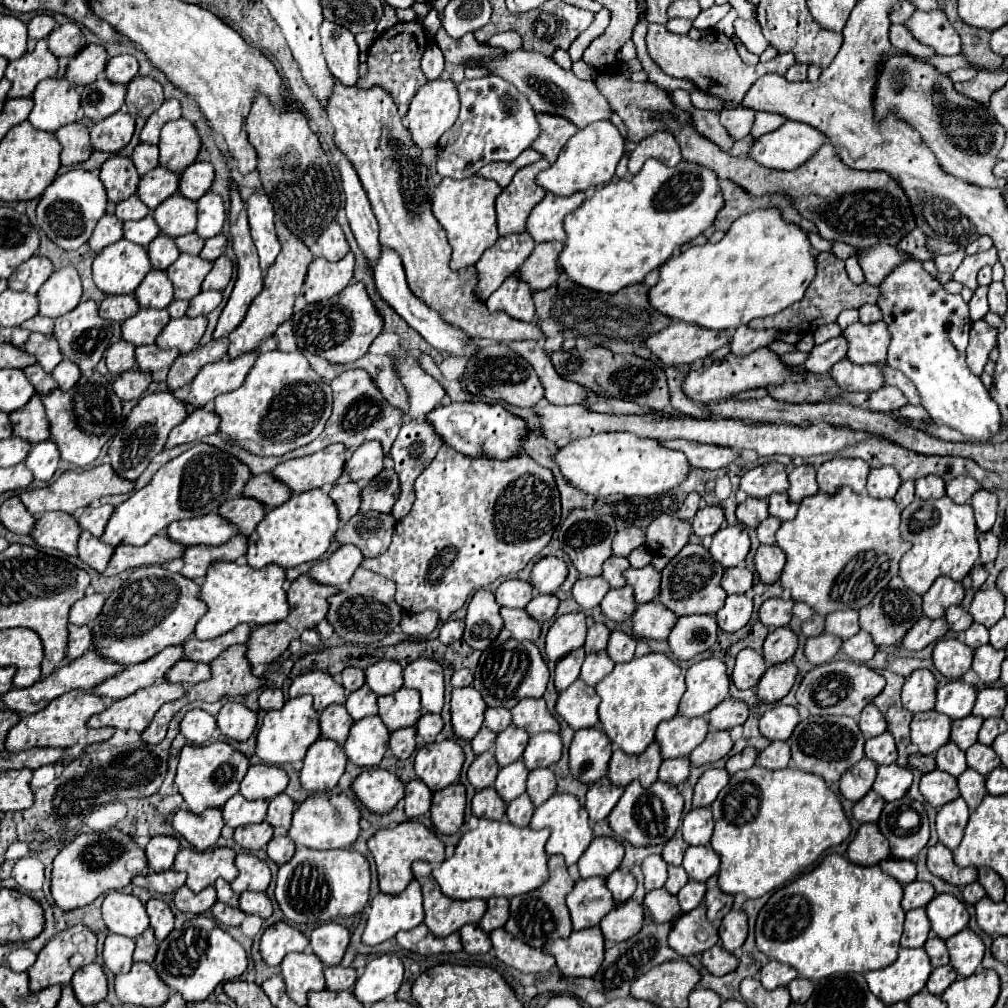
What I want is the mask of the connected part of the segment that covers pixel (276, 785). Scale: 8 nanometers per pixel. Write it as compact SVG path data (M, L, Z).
M251 765L245 779L241 781L241 795L247 799L271 799L285 791L289 775L281 767L273 765Z

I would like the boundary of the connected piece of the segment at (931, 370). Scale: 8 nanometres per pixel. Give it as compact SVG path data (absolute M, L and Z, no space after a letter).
M915 259L901 261L901 265L897 265L897 269L893 269L893 273L885 277L885 281L881 281L879 293L881 297L877 301L877 307L881 309L883 321L887 323L887 329L891 333L887 365L899 369L913 381L921 397L921 407L929 413L929 417L935 423L957 429L963 435L981 443L985 443L993 433L1001 431L1001 413L997 403L989 397L989 391L985 389L981 379L973 375L965 363L965 347L971 329L971 319L969 305L963 301L963 297L947 293L943 285L923 269L921 261Z

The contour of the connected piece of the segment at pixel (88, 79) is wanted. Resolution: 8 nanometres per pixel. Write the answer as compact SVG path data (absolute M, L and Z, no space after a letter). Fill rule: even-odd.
M99 43L87 45L69 61L65 77L77 87L89 85L105 71L107 61L109 61L109 57L107 57L107 51L103 49L103 45L99 45Z

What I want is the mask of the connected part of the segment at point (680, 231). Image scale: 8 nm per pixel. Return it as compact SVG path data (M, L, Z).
M649 159L643 169L625 183L625 179L617 179L615 183L607 183L603 187L587 193L585 201L579 209L569 213L563 221L567 241L559 255L559 269L565 271L567 279L585 289L601 291L601 293L617 293L627 285L641 283L643 277L661 267L671 253L701 235L707 227L713 225L715 215L723 207L723 195L719 191L717 175L701 165L681 161L677 167L665 167L661 161Z

